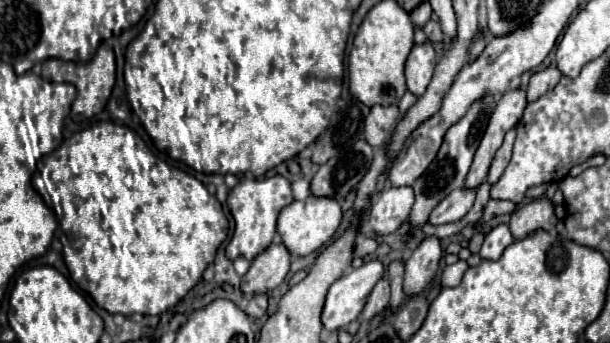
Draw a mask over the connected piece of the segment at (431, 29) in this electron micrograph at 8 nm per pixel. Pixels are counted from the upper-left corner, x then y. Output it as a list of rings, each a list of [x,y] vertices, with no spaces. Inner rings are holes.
[[[428,21],[424,27],[424,33],[430,43],[442,43],[442,31],[440,31],[438,21]]]

